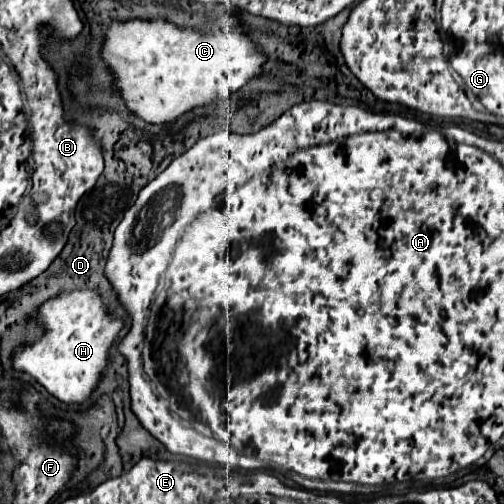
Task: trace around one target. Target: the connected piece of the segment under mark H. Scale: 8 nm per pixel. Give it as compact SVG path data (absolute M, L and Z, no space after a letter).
M74 290L44 302L38 308L36 322L44 326L44 336L38 344L14 352L14 370L28 372L62 402L86 400L98 386L100 374L108 366L108 350L124 324L104 312L94 290Z

